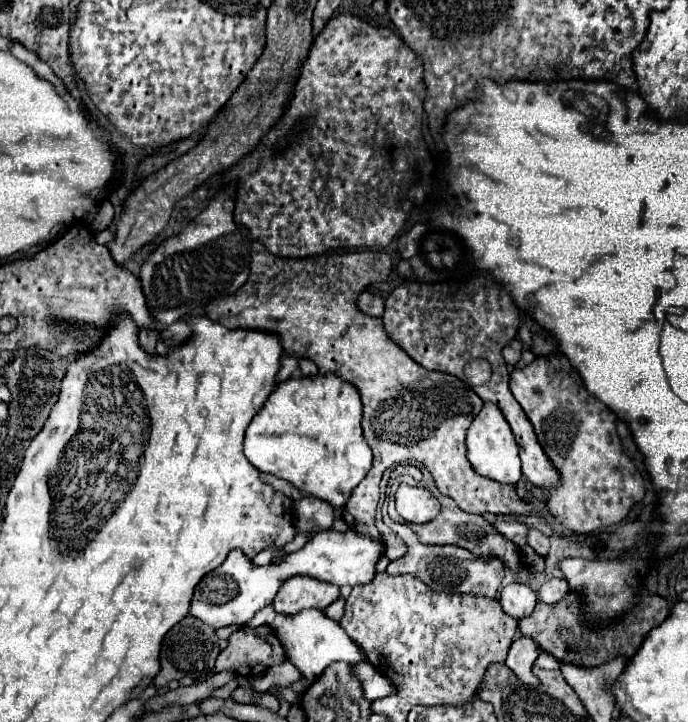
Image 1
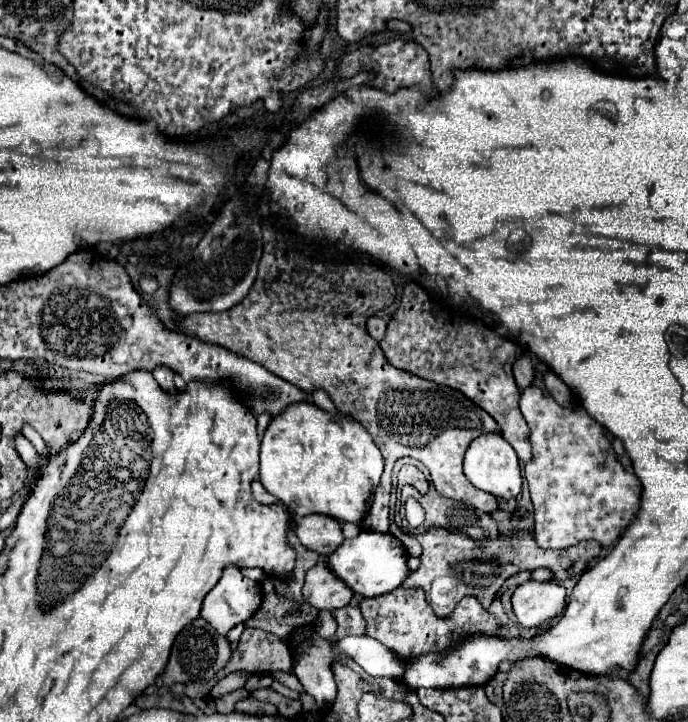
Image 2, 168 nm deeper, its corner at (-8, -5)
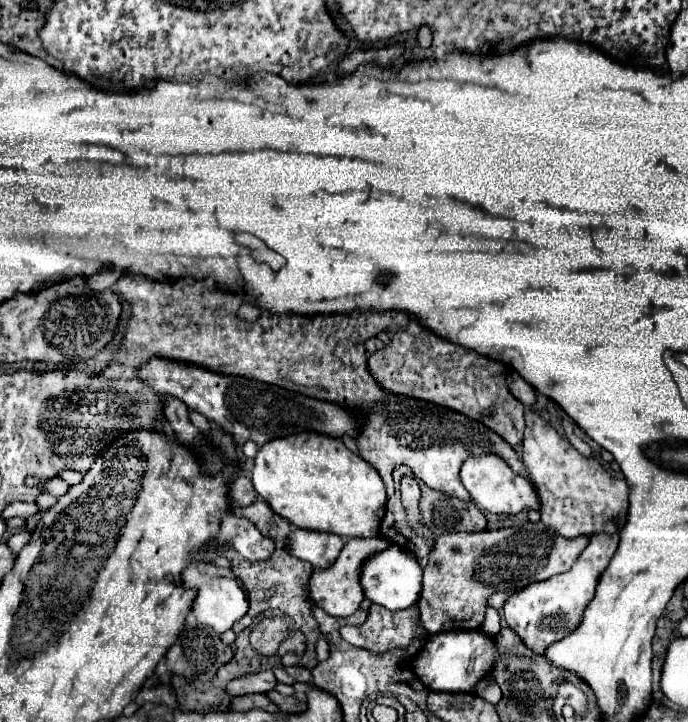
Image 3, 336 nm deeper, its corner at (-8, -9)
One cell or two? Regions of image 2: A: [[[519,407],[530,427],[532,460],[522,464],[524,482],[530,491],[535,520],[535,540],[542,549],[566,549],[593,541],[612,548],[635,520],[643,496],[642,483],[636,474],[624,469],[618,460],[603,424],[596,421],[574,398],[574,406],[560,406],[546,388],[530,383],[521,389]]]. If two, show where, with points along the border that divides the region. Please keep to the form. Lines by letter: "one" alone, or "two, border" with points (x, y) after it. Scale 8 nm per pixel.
A: one

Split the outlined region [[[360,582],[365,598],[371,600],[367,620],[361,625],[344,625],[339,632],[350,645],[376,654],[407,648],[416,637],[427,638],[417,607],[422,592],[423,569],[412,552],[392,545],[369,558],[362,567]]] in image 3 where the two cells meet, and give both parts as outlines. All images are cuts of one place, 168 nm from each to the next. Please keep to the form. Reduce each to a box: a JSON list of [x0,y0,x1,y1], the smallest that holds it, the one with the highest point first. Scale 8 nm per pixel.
[[360,545,423,612],[339,604,427,654]]

